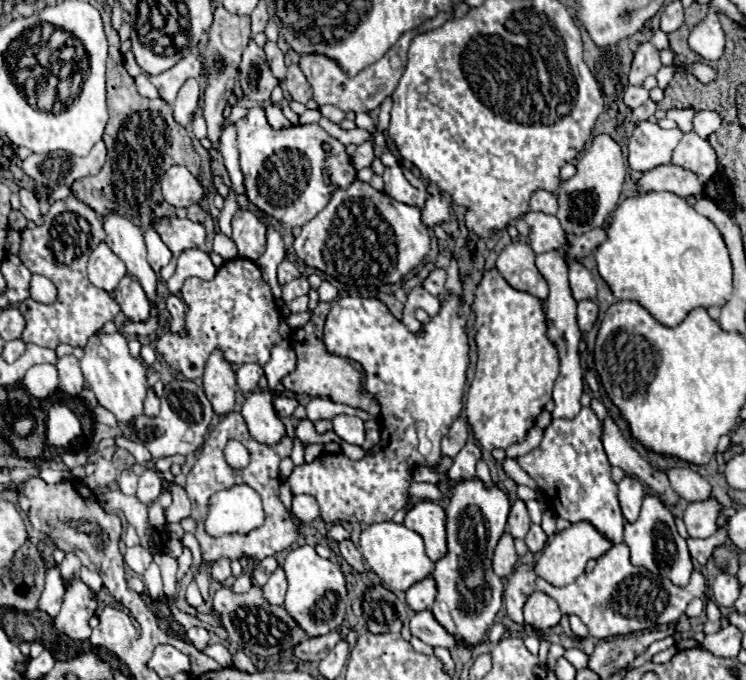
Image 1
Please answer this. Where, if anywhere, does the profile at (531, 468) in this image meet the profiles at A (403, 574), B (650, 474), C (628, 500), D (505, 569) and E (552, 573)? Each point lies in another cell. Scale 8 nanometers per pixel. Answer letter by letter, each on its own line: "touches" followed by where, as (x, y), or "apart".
A: apart
B: touches (603, 447)
C: touches (619, 504)
D: apart
E: touches (595, 528)

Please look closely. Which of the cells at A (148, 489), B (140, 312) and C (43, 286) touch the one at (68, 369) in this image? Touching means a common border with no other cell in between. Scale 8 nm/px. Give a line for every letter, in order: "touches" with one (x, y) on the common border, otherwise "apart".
A: apart
B: apart
C: apart

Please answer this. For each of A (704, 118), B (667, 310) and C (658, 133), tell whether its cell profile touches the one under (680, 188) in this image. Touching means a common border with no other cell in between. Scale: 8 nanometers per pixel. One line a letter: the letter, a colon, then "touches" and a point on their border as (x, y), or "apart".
A: apart
B: touches (666, 190)
C: touches (657, 166)

